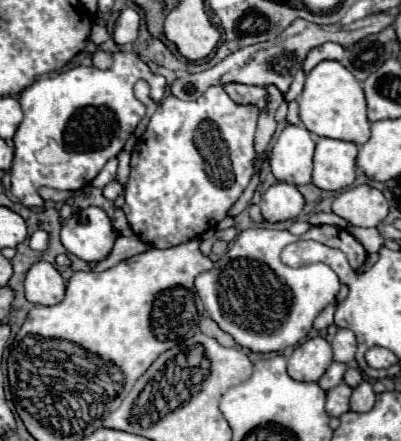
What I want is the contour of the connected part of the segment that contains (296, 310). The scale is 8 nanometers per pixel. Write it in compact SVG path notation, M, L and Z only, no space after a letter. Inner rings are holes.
M314 226L302 236L294 236L288 230L266 230L266 228L250 228L238 234L234 240L234 246L214 264L212 270L202 272L196 278L196 290L200 300L204 302L206 312L210 318L220 326L220 330L228 332L242 348L248 348L252 352L284 352L288 346L298 344L308 336L312 330L314 318L334 300L334 296L340 290L340 280L336 272L326 264L310 264L304 268L288 268L280 262L280 252L286 244L296 240L316 240L322 244L350 244L350 262L354 262L354 268L360 268L366 260L364 246L344 228L336 226Z

